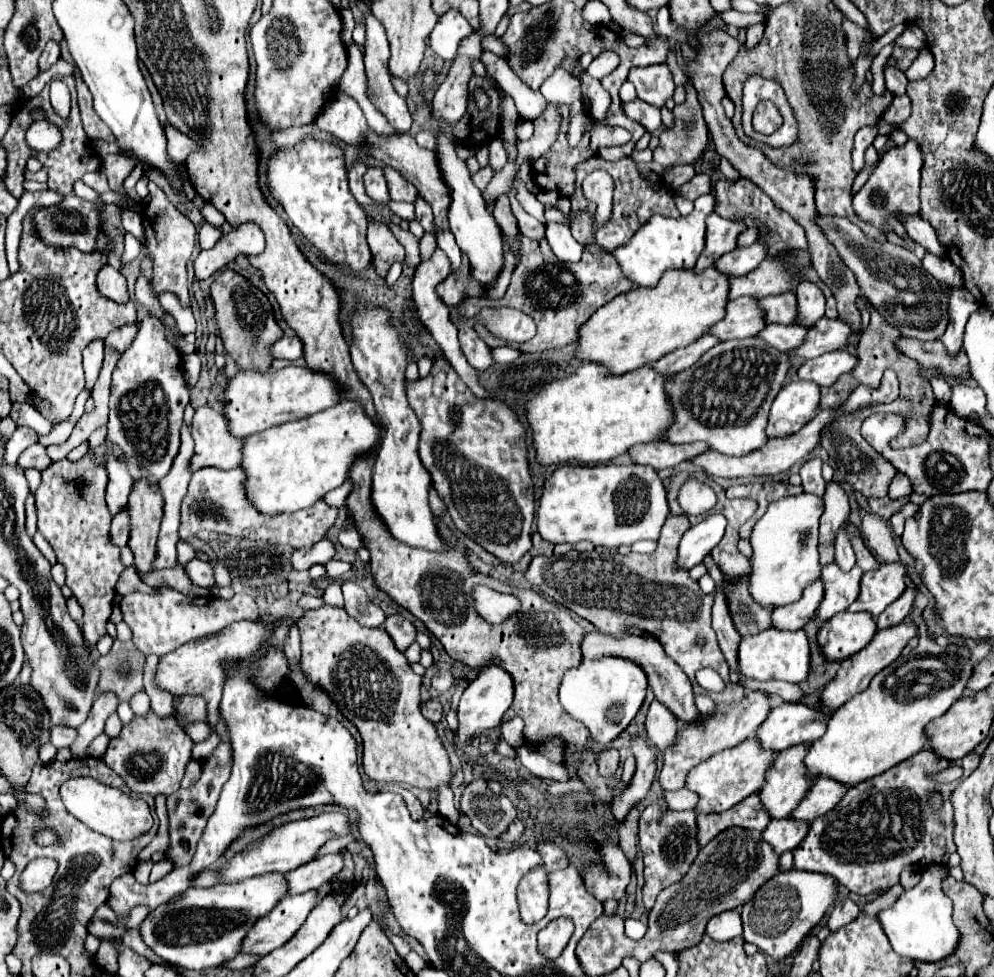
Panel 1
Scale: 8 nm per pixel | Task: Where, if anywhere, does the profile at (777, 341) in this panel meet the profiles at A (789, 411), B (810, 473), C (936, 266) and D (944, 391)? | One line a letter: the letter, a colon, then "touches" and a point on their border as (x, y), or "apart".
A: apart
B: apart
C: apart
D: apart

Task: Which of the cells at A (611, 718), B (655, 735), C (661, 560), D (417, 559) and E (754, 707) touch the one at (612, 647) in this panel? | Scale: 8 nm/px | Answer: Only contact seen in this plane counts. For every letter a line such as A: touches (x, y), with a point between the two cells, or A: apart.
A: touches (624, 658)
B: touches (669, 710)
C: touches (673, 660)
D: touches (581, 644)
E: touches (691, 720)

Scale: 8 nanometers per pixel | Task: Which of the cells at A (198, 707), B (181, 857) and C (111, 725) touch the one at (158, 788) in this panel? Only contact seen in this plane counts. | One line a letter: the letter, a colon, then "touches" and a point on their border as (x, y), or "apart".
A: touches (177, 722)
B: touches (173, 792)
C: touches (118, 735)

